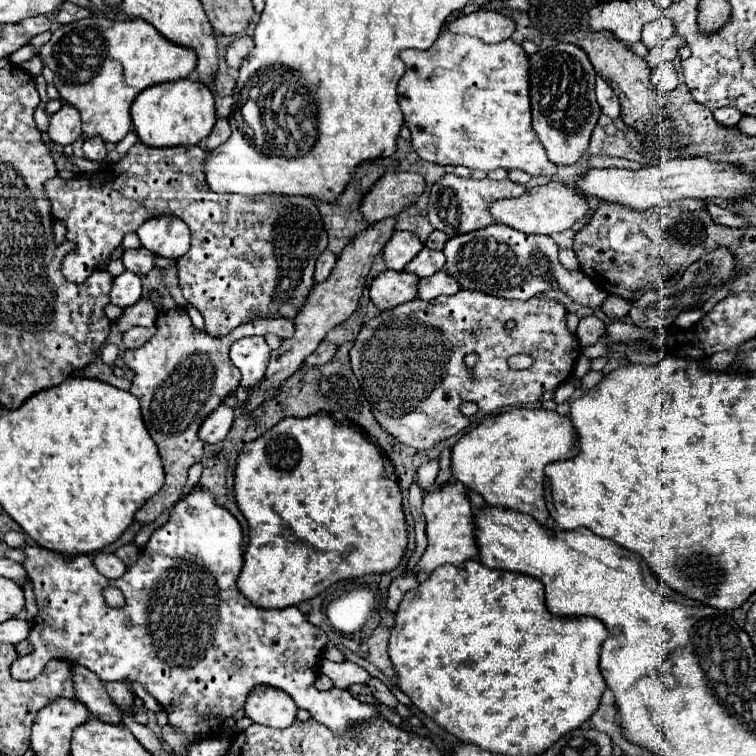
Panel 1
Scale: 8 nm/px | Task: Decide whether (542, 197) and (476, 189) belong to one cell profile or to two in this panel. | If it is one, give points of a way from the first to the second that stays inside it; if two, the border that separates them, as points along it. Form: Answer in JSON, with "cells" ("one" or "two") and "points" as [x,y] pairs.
{"cells":"two","points":[[495,223],[495,218],[492,216],[491,213],[491,205],[494,202],[497,202],[501,199],[519,198],[522,194],[525,194],[527,191]]}

